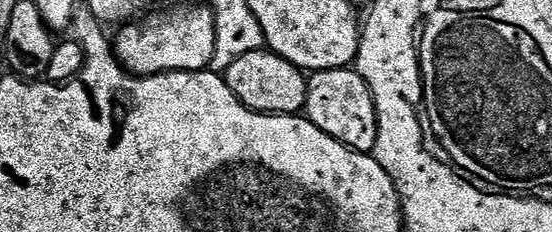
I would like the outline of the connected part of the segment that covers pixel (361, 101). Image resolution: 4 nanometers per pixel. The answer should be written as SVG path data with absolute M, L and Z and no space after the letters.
M354 68L330 69L307 77L307 120L325 135L337 139L358 153L374 154L377 143L377 111L375 100L365 79Z

